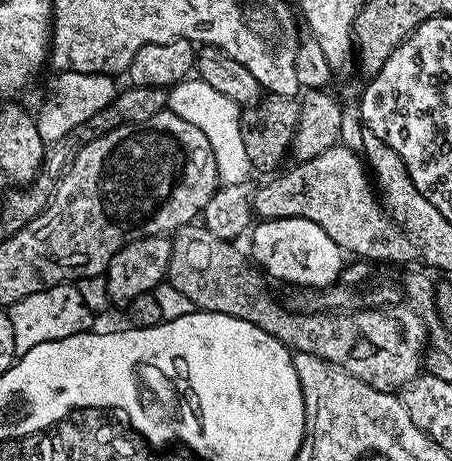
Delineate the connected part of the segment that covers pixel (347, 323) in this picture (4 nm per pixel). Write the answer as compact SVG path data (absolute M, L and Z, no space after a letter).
M192 222L187 224L184 228L180 228L178 232L174 233L171 240L171 257L169 258L169 270L167 271L166 283L172 284L177 290L181 290L181 294L185 294L185 298L189 298L189 302L193 302L196 309L204 312L216 312L217 314L229 314L229 318L241 318L241 322L253 322L253 326L261 326L261 330L265 330L265 334L273 334L273 338L277 338L281 343L295 352L304 352L305 354L313 354L317 358L336 364L341 370L345 370L349 374L353 374L353 378L357 378L361 382L365 382L369 386L373 386L373 390L381 390L382 392L389 392L392 394L398 393L400 389L411 383L416 376L420 375L423 368L423 354L427 347L429 339L427 335L427 327L421 322L421 318L417 313L406 306L388 306L385 308L362 308L356 312L293 312L290 308L279 304L271 297L271 292L267 289L268 281L265 279L264 273L260 271L254 263L249 262L248 257L235 249L236 245L230 240L219 240L216 234L211 234L209 229L205 228L202 223Z

